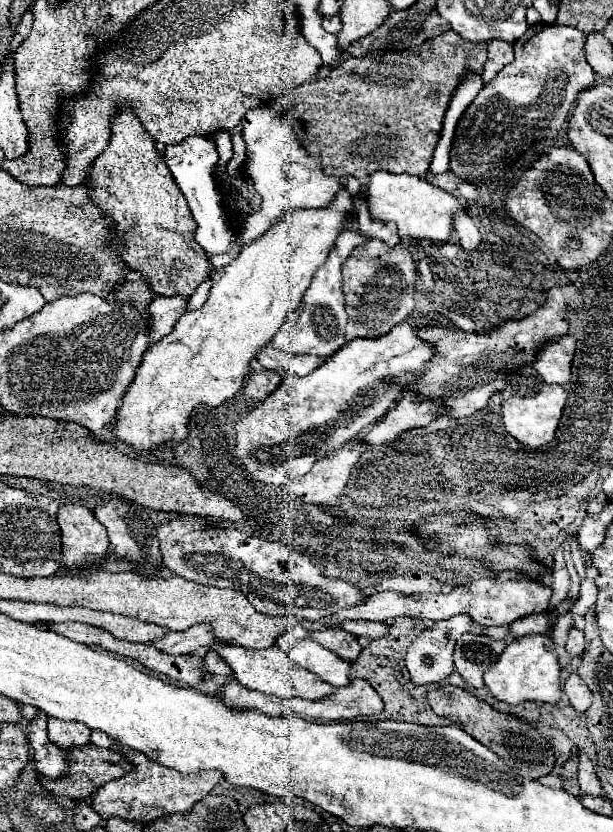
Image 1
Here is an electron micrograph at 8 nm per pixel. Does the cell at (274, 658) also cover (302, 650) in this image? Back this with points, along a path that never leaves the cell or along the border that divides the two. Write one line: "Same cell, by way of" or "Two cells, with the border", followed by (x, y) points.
Two cells, with the border (287, 653), (293, 663), (307, 671), (311, 671), (322, 682), (329, 683), (334, 688)

